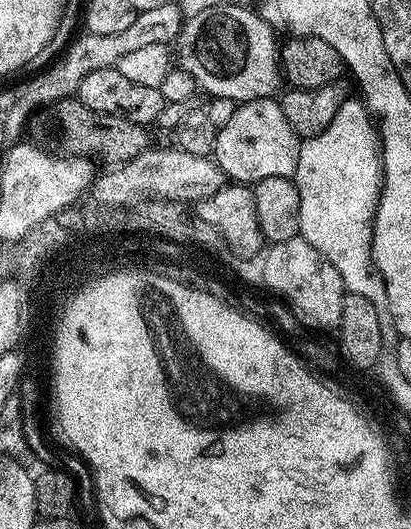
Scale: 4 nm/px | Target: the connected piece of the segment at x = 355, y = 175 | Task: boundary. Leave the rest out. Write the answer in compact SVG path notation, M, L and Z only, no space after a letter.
M363 101L344 102L326 132L301 141L294 181L300 197L299 237L314 244L314 248L338 268L347 293L366 296L366 300L374 304L384 335L395 335L386 284L372 259L372 222L384 188L384 160L377 123Z

